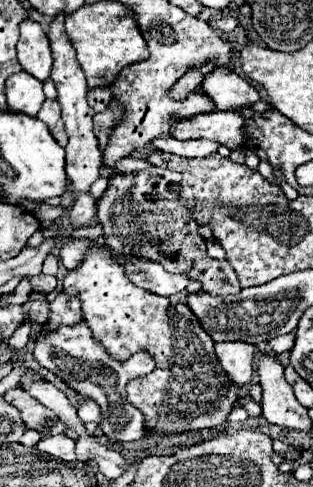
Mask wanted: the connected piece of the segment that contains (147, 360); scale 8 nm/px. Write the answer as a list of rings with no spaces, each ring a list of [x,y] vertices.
[[[80,321],[72,327],[60,325],[60,329],[42,331],[34,343],[34,359],[40,363],[40,367],[46,367],[48,371],[64,379],[82,397],[90,397],[100,405],[102,415],[110,417],[110,439],[136,441],[146,435],[146,421],[144,413],[128,405],[126,383],[132,377],[144,377],[154,369],[152,355],[134,353],[128,361],[116,361],[108,357],[108,353],[104,353],[104,347],[92,337],[92,331],[86,325],[86,321]]]

